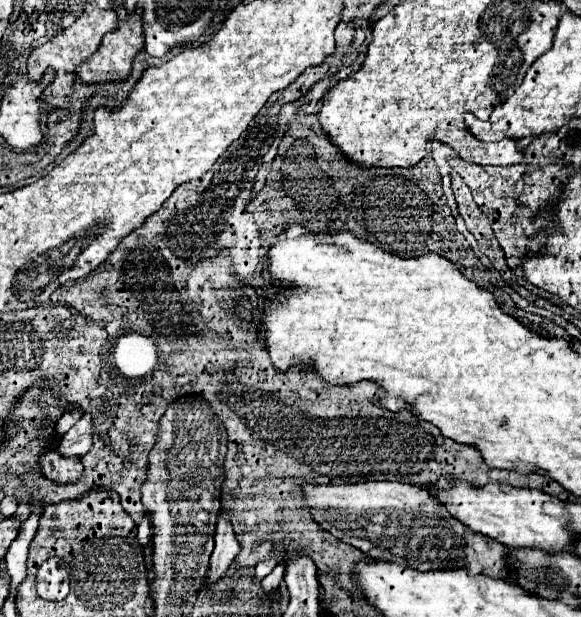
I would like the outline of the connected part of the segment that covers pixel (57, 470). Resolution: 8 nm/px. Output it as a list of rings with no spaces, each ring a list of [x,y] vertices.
[[[51,428],[51,434],[47,438],[41,438],[39,442],[41,442],[41,448],[43,448],[43,452],[39,456],[39,466],[41,466],[41,470],[43,470],[43,474],[47,478],[51,478],[53,482],[67,484],[67,482],[75,482],[77,478],[83,476],[81,460],[65,460],[65,456],[57,456],[57,446],[53,446],[53,442],[55,442],[55,428]]]

